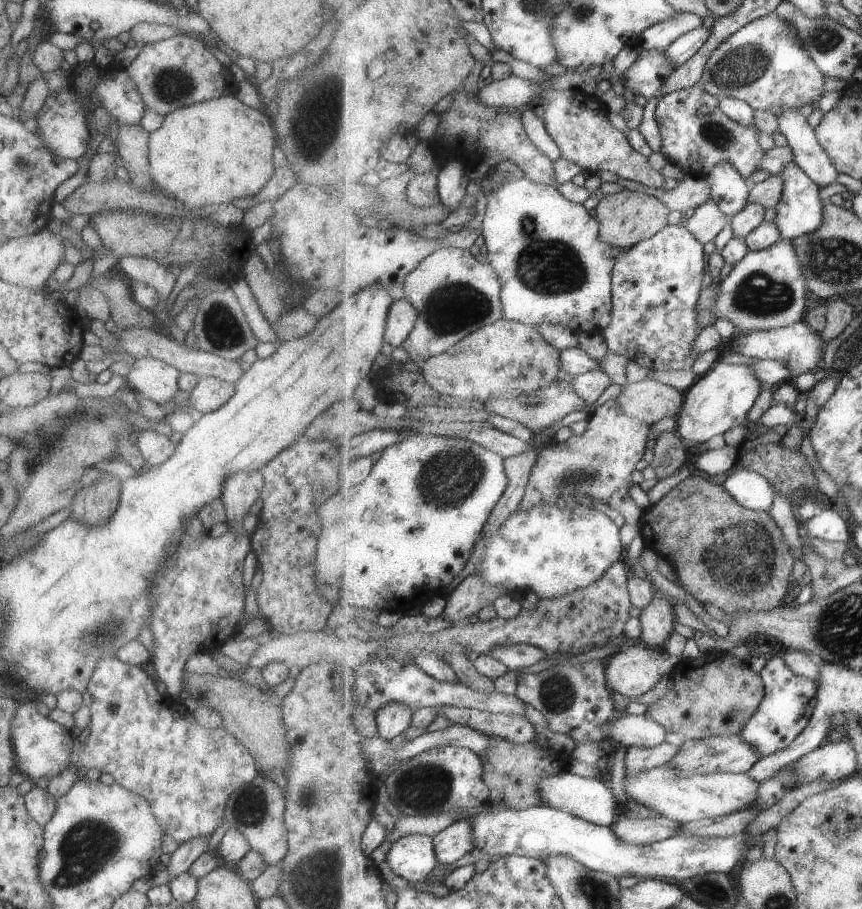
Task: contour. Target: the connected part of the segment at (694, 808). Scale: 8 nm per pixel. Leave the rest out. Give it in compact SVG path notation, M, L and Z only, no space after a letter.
M671 762L637 777L625 778L630 797L638 804L658 810L681 824L715 819L751 809L759 802L761 786L750 773L714 773L687 775Z

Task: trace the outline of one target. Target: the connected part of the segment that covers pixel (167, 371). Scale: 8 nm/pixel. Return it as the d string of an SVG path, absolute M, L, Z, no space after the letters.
M144 357L133 362L126 385L161 406L165 400L176 396L180 374L177 368L163 360Z

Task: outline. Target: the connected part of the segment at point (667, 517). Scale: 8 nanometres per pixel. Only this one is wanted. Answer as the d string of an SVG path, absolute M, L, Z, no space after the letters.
M695 476L684 479L652 505L641 523L646 547L672 560L684 588L696 599L710 602L730 615L742 611L774 610L790 592L797 560L785 530L770 512L745 507L720 483Z

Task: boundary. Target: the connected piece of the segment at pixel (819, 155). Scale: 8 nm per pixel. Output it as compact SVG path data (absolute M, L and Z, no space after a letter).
M785 108L778 115L780 131L789 140L796 153L796 163L821 188L838 183L840 172L822 147L817 131L810 126L808 118L799 109Z

